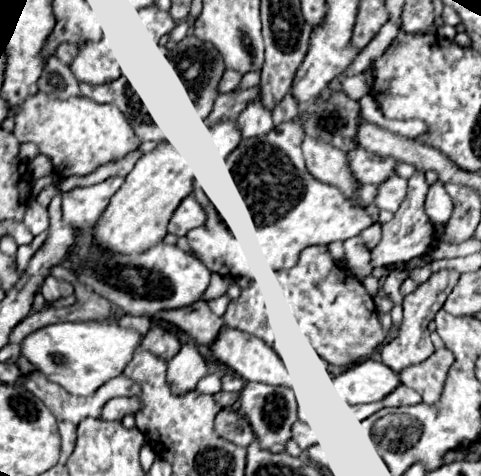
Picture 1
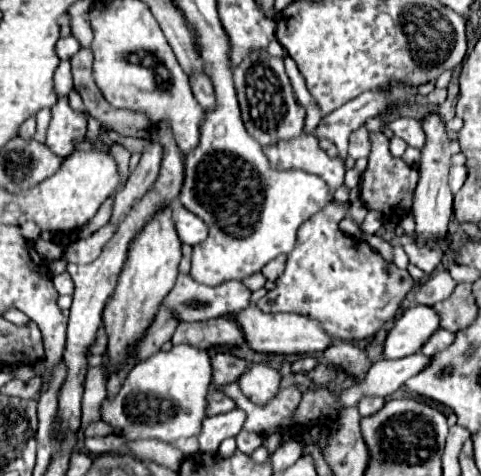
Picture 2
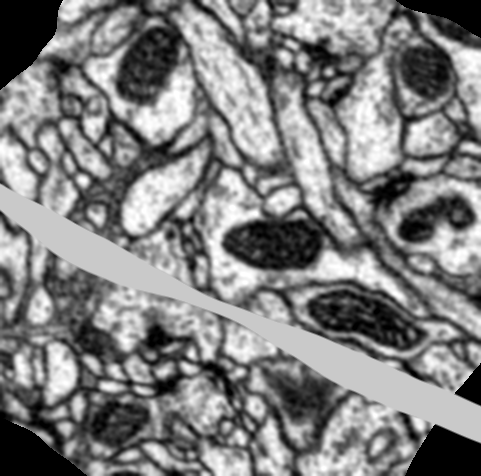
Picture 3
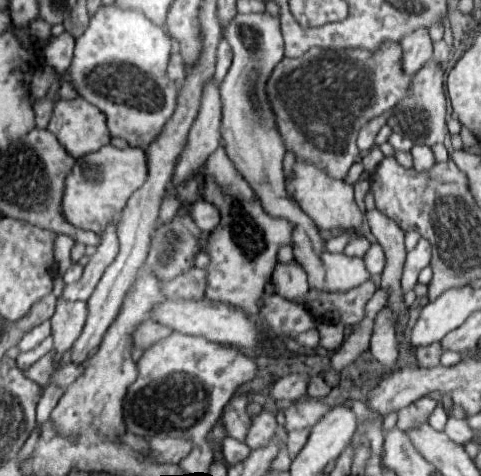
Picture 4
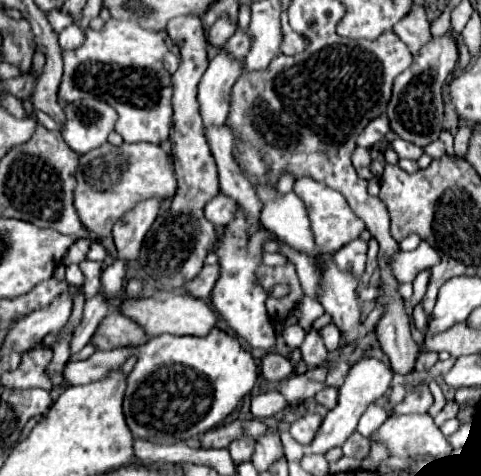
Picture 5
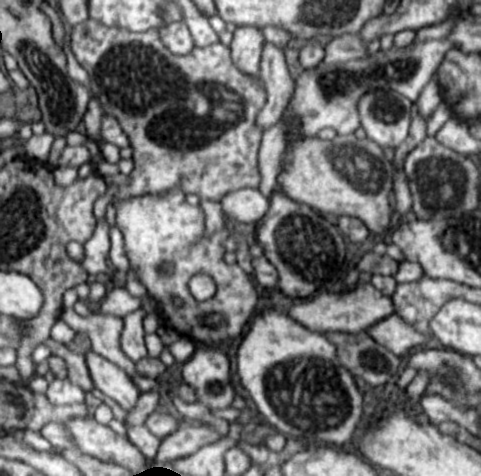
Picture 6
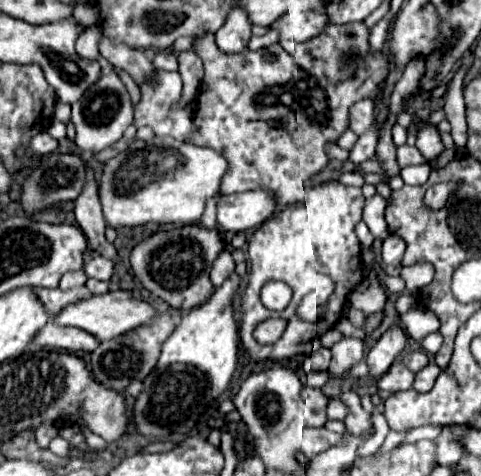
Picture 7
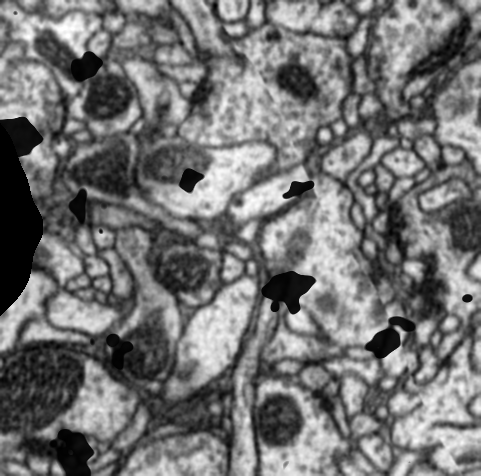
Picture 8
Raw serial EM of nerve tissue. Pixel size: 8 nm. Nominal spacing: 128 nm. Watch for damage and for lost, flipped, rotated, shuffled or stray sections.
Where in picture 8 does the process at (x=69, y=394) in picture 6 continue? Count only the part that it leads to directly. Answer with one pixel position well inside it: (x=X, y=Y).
(x=430, y=363)

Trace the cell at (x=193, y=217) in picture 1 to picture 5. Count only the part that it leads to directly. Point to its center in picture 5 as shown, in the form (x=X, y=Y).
(x=221, y=211)

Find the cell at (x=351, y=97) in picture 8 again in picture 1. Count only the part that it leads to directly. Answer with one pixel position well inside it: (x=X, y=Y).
(x=390, y=195)

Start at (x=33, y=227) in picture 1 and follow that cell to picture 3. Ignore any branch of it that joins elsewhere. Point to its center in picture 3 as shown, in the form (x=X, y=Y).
(x=303, y=63)

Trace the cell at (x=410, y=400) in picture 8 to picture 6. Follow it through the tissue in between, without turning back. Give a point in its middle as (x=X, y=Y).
(x=77, y=373)

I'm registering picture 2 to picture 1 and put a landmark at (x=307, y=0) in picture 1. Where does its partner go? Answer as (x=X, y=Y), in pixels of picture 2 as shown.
(x=201, y=1)

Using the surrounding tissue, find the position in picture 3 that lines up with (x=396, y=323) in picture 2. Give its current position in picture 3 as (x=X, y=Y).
(x=77, y=342)

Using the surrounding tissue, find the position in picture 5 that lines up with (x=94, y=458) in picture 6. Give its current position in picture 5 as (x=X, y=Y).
(x=386, y=458)

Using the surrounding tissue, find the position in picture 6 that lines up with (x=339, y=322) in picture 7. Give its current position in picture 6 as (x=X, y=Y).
(x=140, y=330)

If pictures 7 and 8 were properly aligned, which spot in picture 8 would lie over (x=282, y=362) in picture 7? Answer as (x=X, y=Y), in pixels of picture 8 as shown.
(x=286, y=363)

